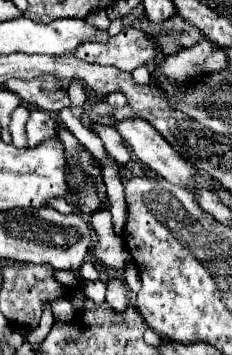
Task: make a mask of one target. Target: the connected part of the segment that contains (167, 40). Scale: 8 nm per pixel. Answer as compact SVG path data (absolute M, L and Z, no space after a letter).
M173 16L173 18L169 18L169 20L165 20L165 22L159 22L159 24L149 22L147 18L137 18L137 20L133 20L131 24L133 24L135 28L145 30L147 34L151 34L151 36L157 40L157 44L161 46L161 56L173 54L173 52L177 52L179 48L189 48L189 46L193 46L195 42L199 42L199 40L205 38L197 28L189 26L189 24L187 24L185 20L181 20L179 16Z

